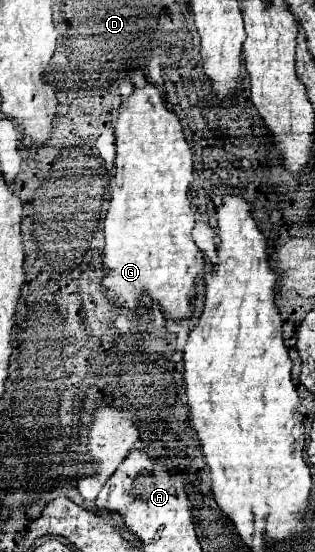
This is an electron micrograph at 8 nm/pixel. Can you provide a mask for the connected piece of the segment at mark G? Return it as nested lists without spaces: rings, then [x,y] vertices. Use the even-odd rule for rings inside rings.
[[[147,80],[143,88],[133,88],[125,108],[119,106],[115,122],[115,190],[111,192],[111,208],[105,218],[105,250],[103,266],[109,276],[103,278],[107,296],[117,306],[133,308],[141,300],[143,290],[161,306],[169,318],[187,318],[191,312],[191,298],[199,274],[203,272],[203,260],[197,244],[191,238],[195,224],[195,206],[189,200],[193,182],[191,150],[187,146],[181,120],[177,112],[163,98],[159,88]]]

